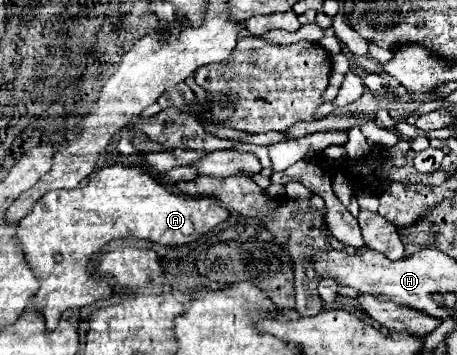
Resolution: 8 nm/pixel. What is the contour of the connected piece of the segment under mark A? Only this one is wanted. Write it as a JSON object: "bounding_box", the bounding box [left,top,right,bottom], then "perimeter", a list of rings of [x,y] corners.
{"bounding_box":[16,165,228,331],"perimeter":[[[112,165],[104,169],[96,169],[84,187],[74,191],[52,191],[36,201],[32,211],[20,219],[16,227],[16,239],[18,247],[34,271],[36,279],[40,281],[40,289],[34,293],[32,303],[40,309],[46,329],[54,331],[62,313],[68,309],[80,309],[86,305],[92,305],[100,297],[112,295],[112,287],[106,281],[100,281],[94,277],[94,273],[88,269],[88,261],[104,243],[110,239],[122,239],[122,237],[138,237],[156,241],[162,245],[184,245],[200,235],[208,233],[212,227],[228,219],[228,211],[218,205],[212,197],[186,197],[186,195],[174,195],[166,191],[154,177],[148,175],[142,167],[126,167],[126,165]]]}

